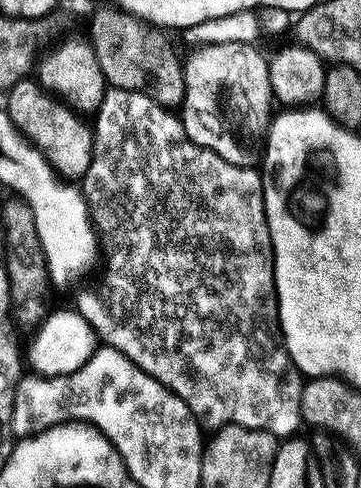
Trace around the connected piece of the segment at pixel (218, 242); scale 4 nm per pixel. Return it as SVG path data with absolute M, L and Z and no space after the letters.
M109 87L101 106L95 112L95 118L97 123L92 124L93 156L91 165L83 176L83 194L89 205L93 224L104 246L105 243L109 246L109 268L105 271L105 296L87 296L79 304L81 314L88 318L90 325L97 332L98 340L104 346L113 347L119 353L123 353L135 366L155 377L155 381L162 383L169 391L174 391L191 409L202 428L216 429L234 423L240 427L266 431L278 437L296 436L300 432L297 430L303 427L301 398L305 383L285 348L285 340L281 337L273 272L273 246L267 225L260 170L257 167L231 165L231 161L223 161L219 153L195 145L187 137L180 118L170 108L161 106L151 97L138 91Z

